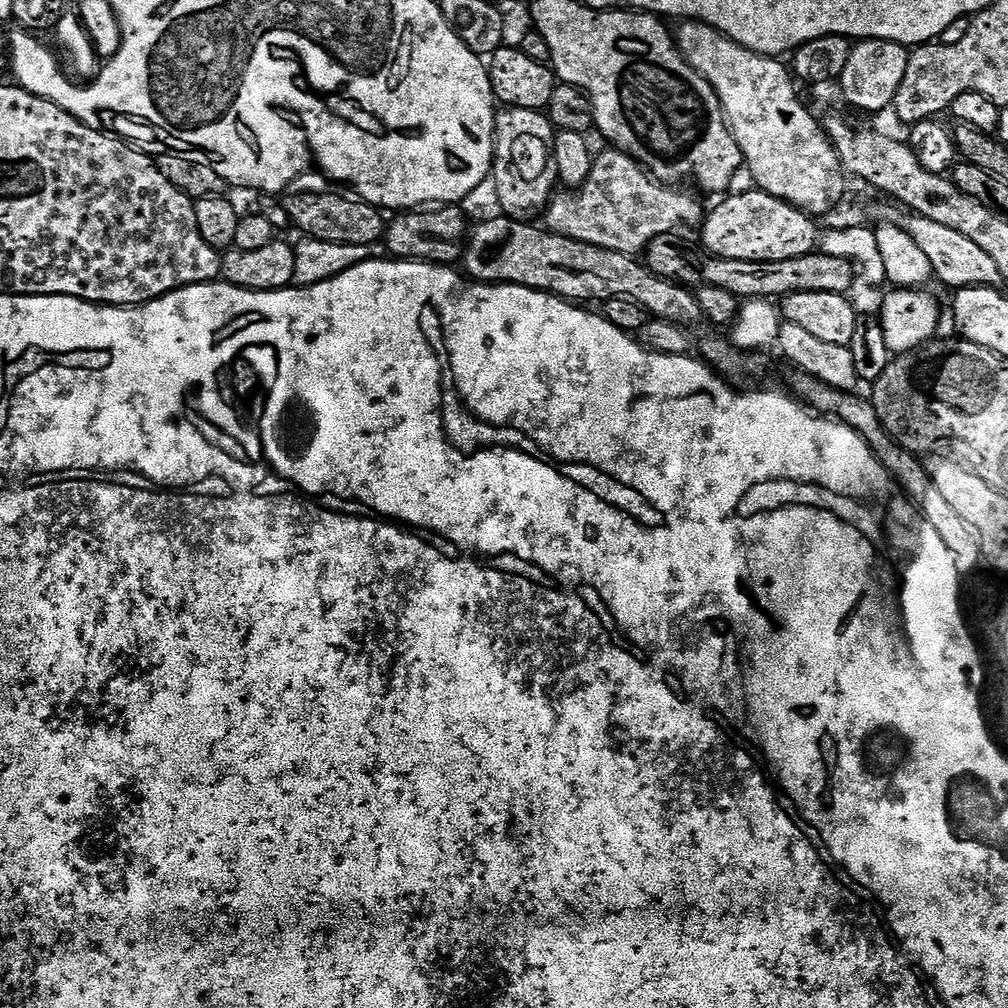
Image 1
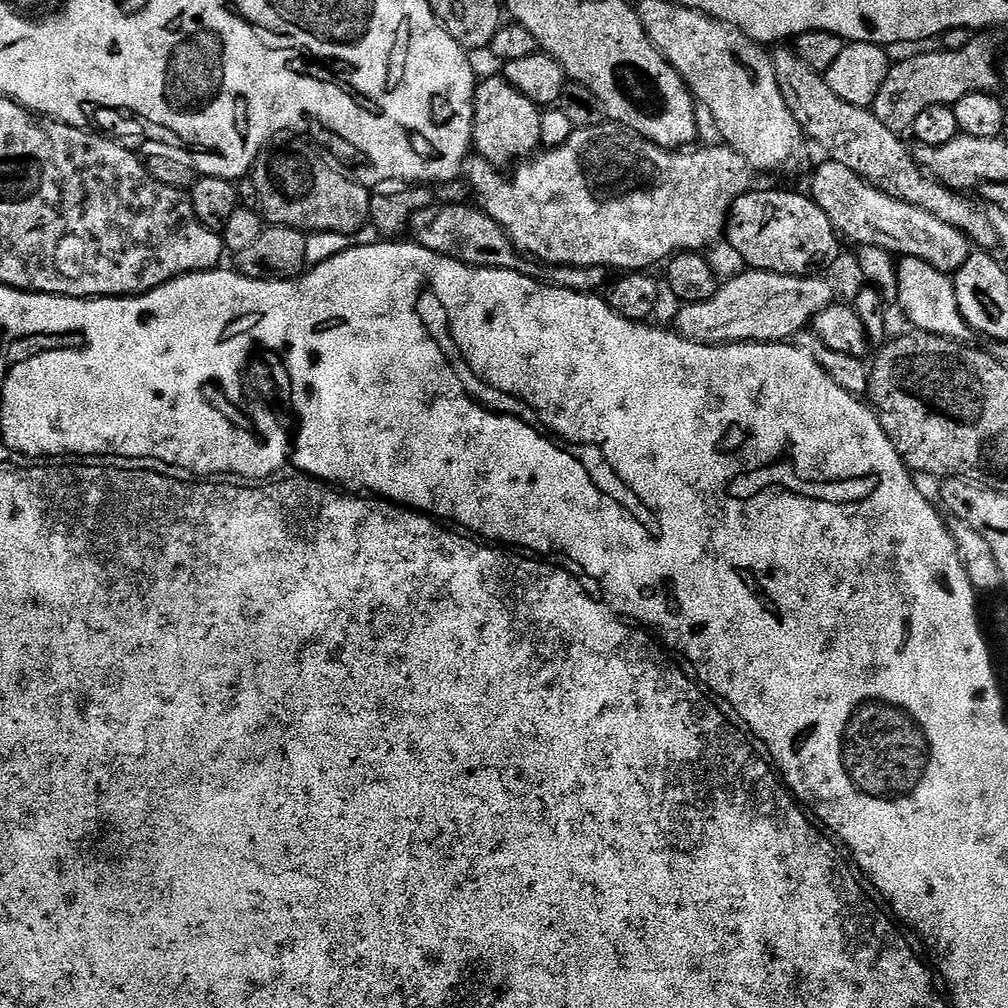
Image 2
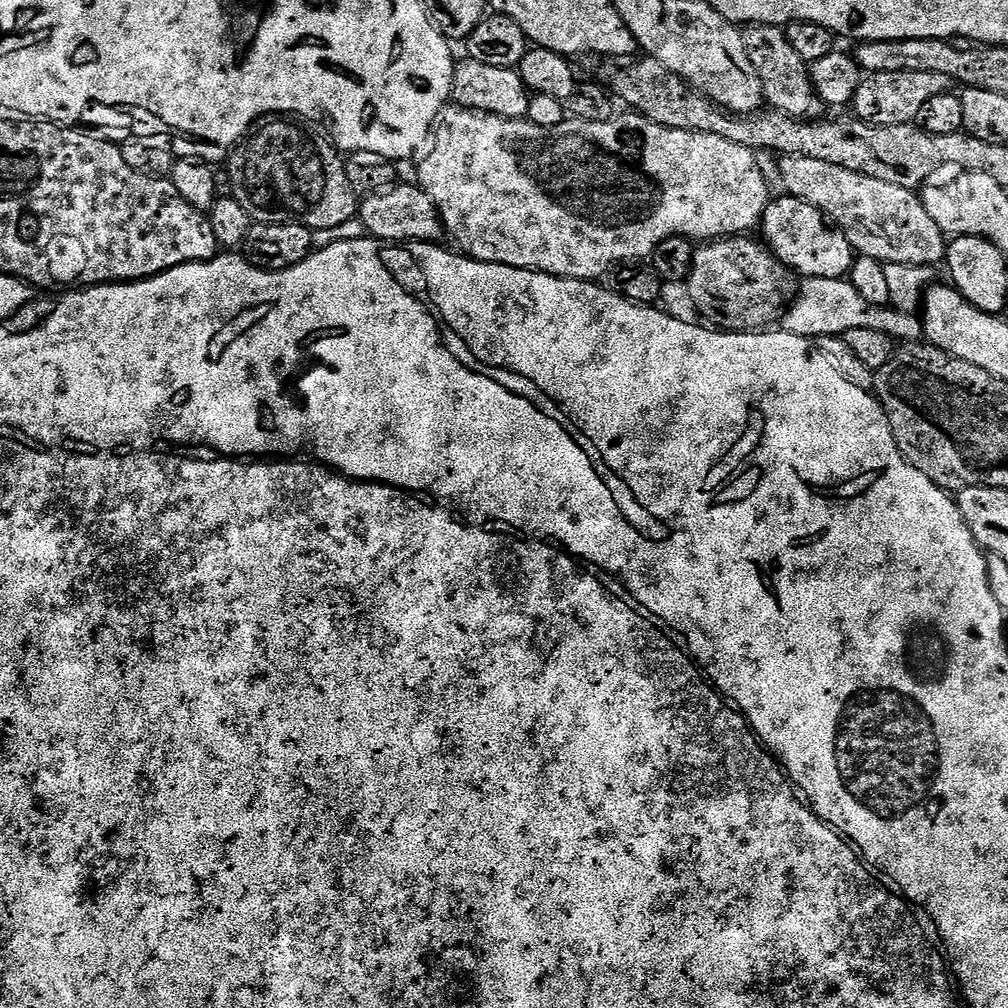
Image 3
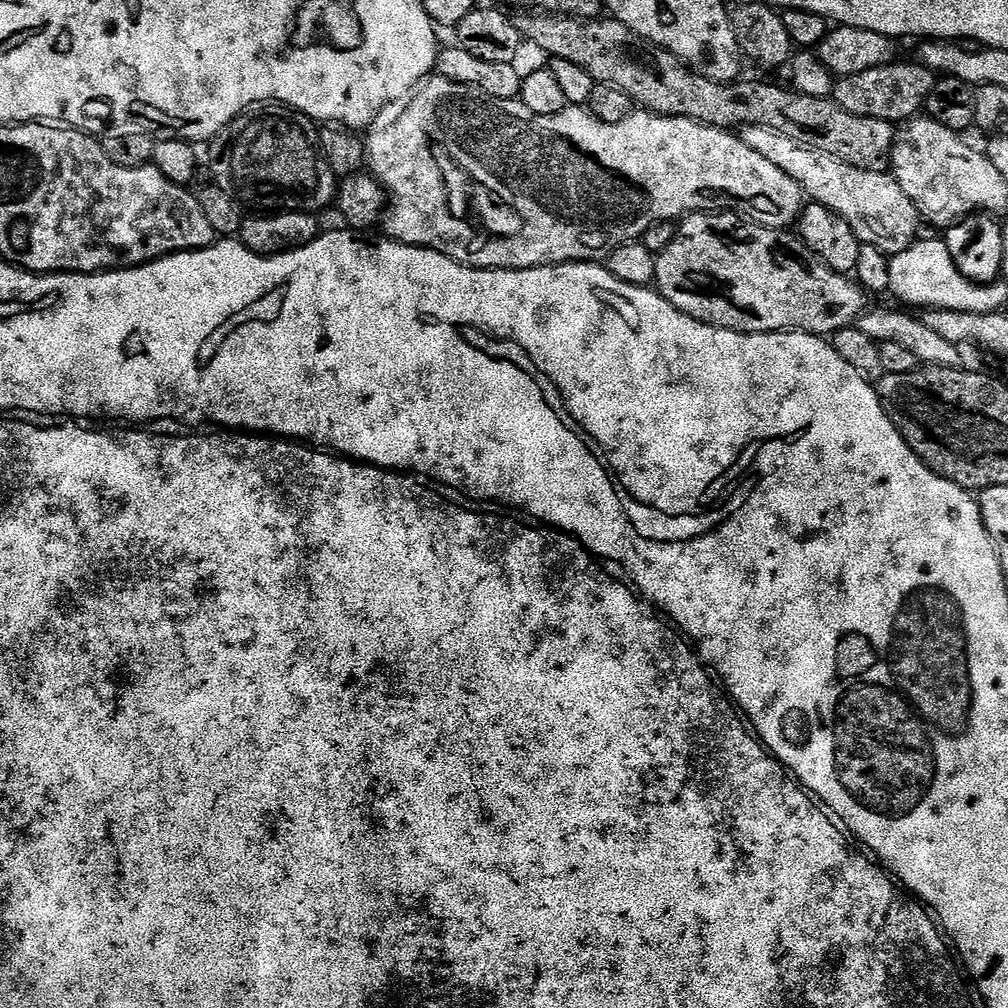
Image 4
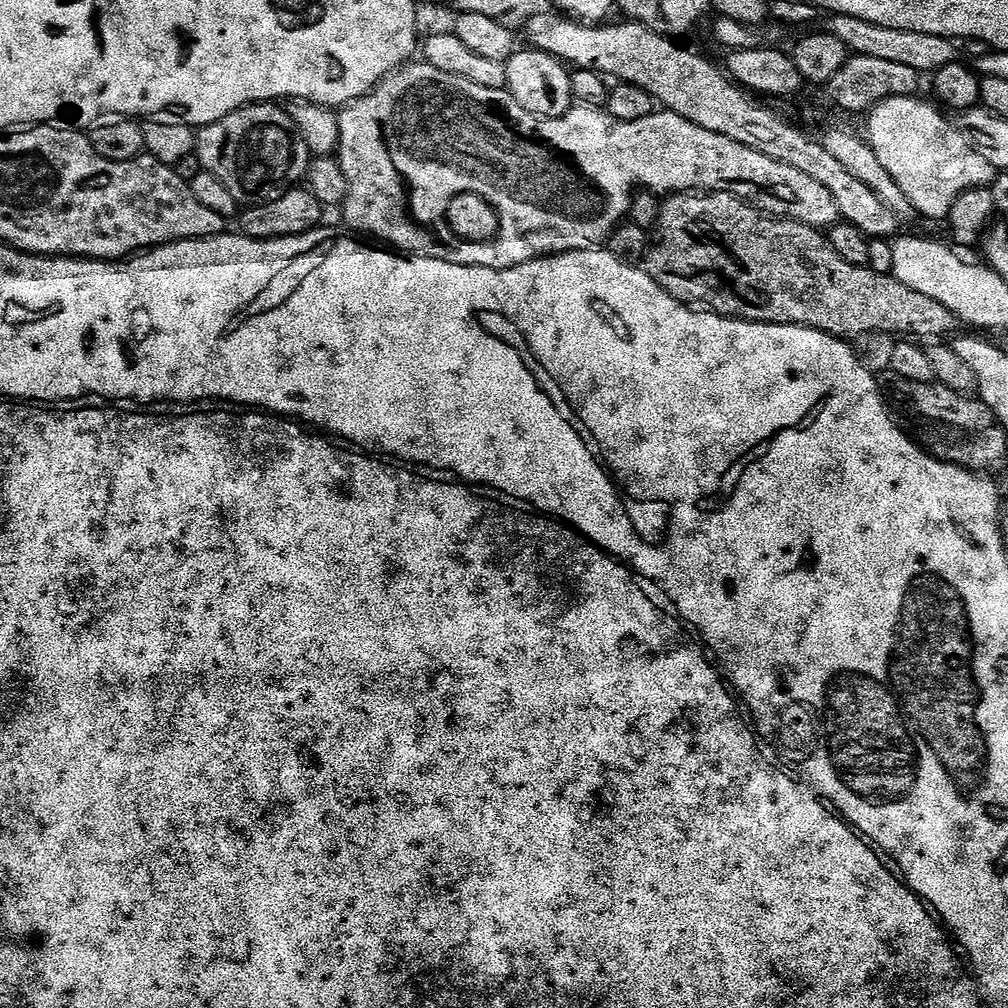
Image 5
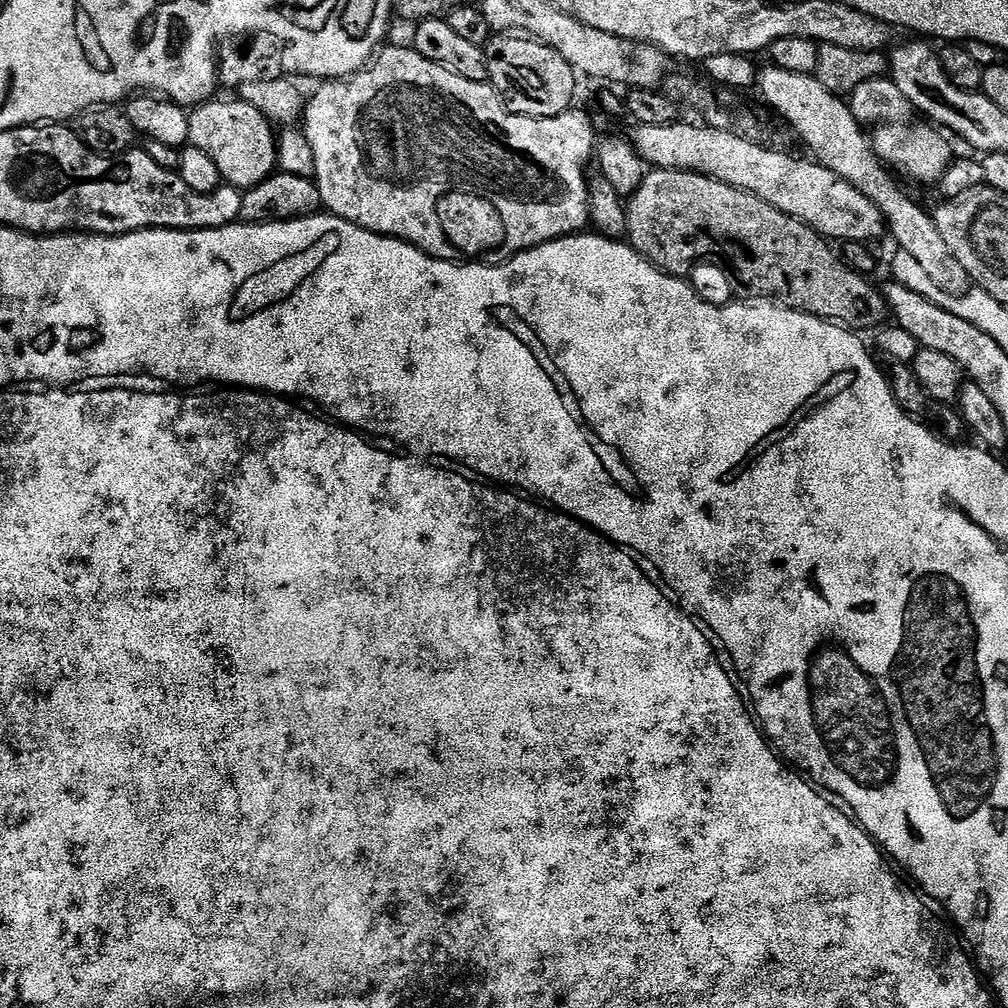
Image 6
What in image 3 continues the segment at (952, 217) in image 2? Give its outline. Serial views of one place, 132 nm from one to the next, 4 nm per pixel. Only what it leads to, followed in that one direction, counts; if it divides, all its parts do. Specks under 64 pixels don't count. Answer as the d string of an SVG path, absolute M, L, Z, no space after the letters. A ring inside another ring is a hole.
M753 24L745 27L743 34L746 54L750 54L750 62L754 62L754 66L758 70L758 78L762 82L762 90L764 91L767 107L777 112L784 112L799 121L821 119L825 115L826 105L821 102L820 96L814 90L809 65L805 64L802 58L798 58L798 53L794 51L794 46L790 46L787 31L775 24Z

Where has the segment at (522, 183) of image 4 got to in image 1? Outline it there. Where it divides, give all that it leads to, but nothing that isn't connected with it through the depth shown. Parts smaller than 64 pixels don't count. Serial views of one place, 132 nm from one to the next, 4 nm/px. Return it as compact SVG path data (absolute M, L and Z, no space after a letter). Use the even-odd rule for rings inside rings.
M613 147L607 151L593 159L592 169L583 186L561 191L549 200L547 231L635 257L643 253L654 238L675 233L675 228L683 224L699 225L703 221L706 208L690 193L680 192L684 190L676 186L661 184L627 152Z

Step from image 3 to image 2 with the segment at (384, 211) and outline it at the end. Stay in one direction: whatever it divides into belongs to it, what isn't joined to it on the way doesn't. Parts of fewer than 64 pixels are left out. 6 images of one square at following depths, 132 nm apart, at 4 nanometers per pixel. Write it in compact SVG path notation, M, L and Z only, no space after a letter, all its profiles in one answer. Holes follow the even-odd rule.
M448 204L440 208L428 220L428 225L421 230L418 243L426 250L430 250L439 256L445 256L451 260L460 260L469 264L471 268L511 268L513 270L521 267L521 253L516 251L510 238L479 207L467 208L464 204Z

